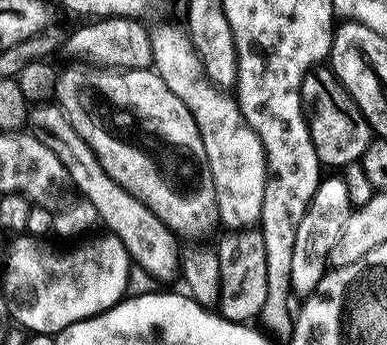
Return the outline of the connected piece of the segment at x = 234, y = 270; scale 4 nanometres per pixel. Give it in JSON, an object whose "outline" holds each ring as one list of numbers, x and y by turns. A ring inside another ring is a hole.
{"outline":[[259,229,233,231,226,234,220,242,217,241,217,254,221,269,220,301,218,312,231,322,249,323,254,316,259,317,263,313,266,302,266,292,269,291,269,277,266,276,266,248]]}

